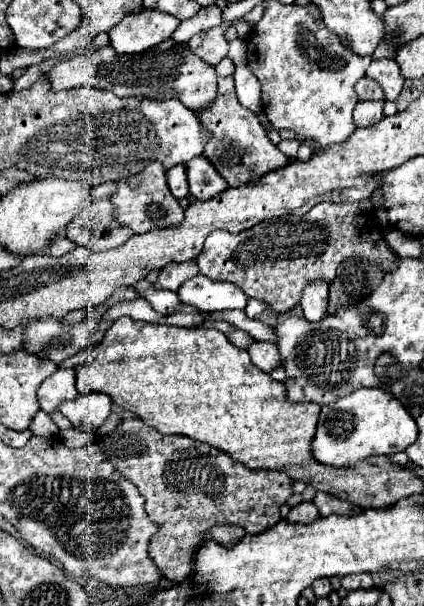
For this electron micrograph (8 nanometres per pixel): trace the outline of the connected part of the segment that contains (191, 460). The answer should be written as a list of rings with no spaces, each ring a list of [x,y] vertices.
[[[125,418],[123,424],[113,434],[103,436],[101,442],[117,470],[129,482],[133,482],[145,498],[145,510],[151,516],[151,520],[159,526],[159,532],[151,540],[149,556],[155,560],[163,576],[173,584],[187,582],[187,578],[191,576],[195,552],[205,542],[205,534],[207,530],[211,530],[211,526],[239,524],[245,528],[247,534],[261,534],[281,520],[279,506],[285,504],[285,500],[293,494],[293,480],[289,476],[273,470],[251,470],[235,462],[225,452],[211,448],[203,442],[191,440],[187,436],[159,434],[155,428],[143,424],[141,418]]]

